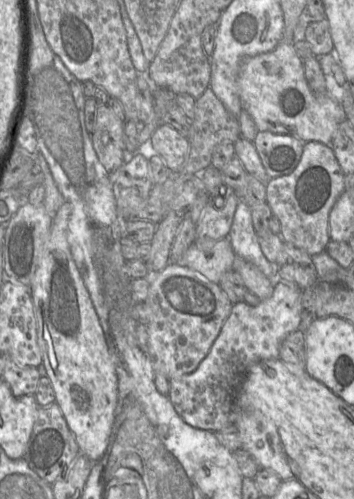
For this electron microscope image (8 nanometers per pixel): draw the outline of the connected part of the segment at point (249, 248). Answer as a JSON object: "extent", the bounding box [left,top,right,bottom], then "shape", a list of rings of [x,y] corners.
{"extent":[227,200,280,280],"shape":[[[242,200],[237,204],[227,237],[237,256],[254,264],[271,280],[280,280],[276,273],[276,264],[271,263],[260,248],[254,231],[251,208]]]}

